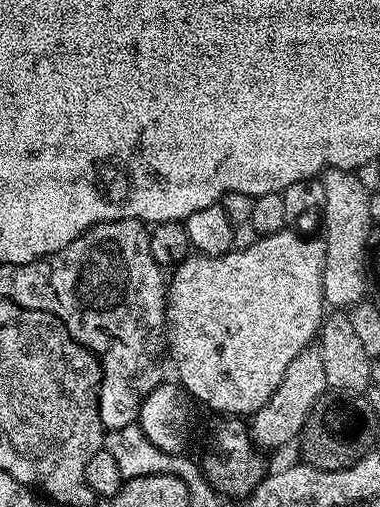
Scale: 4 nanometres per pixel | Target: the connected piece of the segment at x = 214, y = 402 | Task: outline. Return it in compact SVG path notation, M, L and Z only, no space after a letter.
M285 228L260 236L257 241L246 249L246 251L236 251L232 249L229 254L222 256L206 256L205 254L193 253L184 259L179 266L171 271L166 282L166 301L164 304L164 329L166 331L166 354L172 357L172 366L176 369L179 385L191 397L196 397L204 406L209 406L212 410L224 414L220 416L251 416L262 408L270 400L270 396L275 394L275 390L282 382L286 373L286 368L290 362L304 349L313 345L314 339L320 333L320 327L326 317L326 303L324 300L324 289L322 288L322 272L324 271L324 261L326 260L326 248L323 237L305 236L297 234L291 228Z

